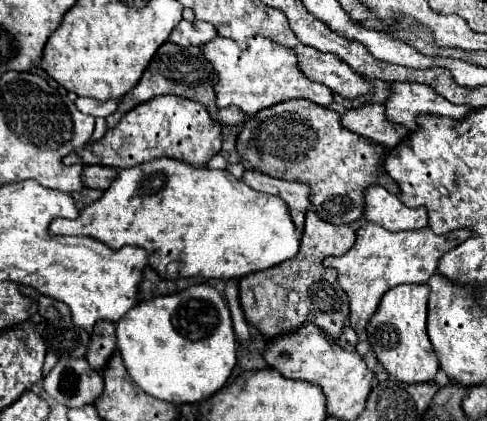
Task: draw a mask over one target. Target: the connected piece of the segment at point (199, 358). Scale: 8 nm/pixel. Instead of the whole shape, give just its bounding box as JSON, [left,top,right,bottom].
[117,283,237,405]

